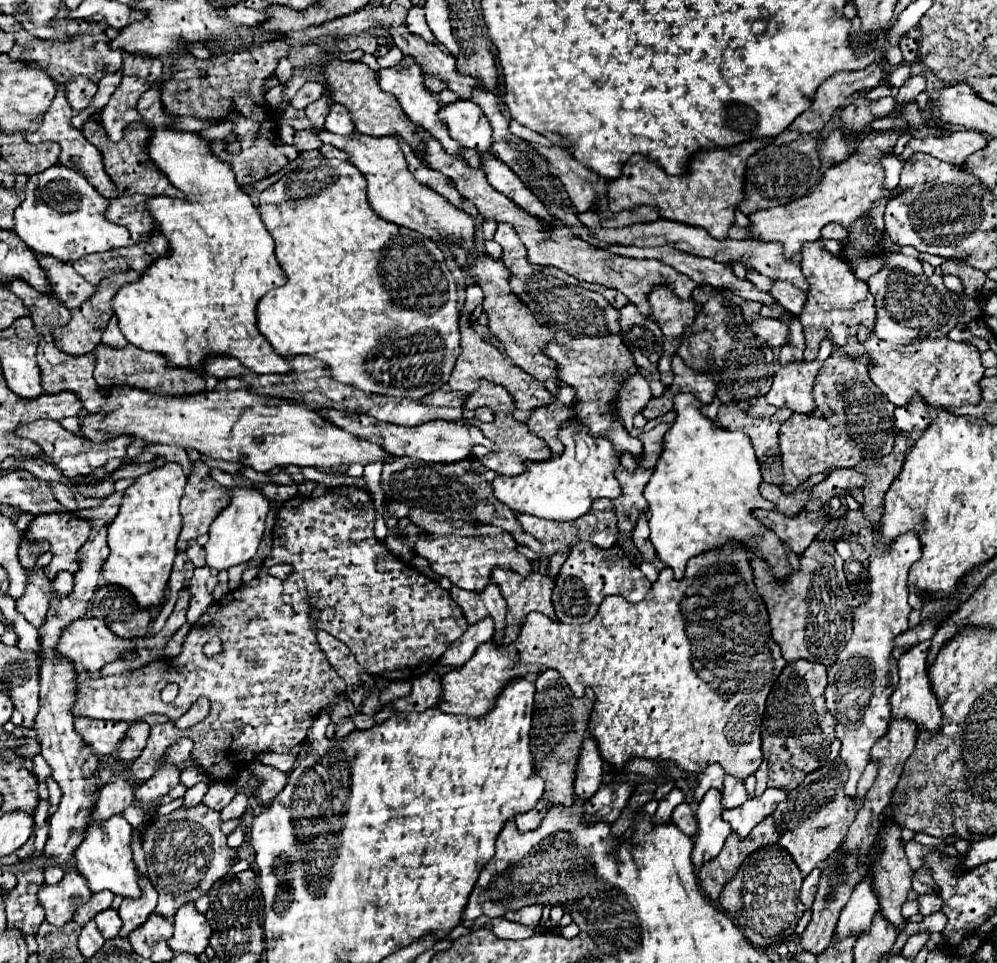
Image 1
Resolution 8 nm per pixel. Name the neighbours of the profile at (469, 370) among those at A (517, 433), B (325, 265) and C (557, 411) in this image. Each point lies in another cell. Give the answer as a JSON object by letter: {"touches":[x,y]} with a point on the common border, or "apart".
{"A":{"touches":[518,419]},"B":{"touches":[458,353]},"C":{"touches":[541,408]}}

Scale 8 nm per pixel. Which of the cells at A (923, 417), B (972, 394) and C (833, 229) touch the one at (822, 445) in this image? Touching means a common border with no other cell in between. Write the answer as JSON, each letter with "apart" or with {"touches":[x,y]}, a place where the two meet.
{"A":{"touches":[893,420]},"B":{"touches":[875,384]},"C":"apart"}

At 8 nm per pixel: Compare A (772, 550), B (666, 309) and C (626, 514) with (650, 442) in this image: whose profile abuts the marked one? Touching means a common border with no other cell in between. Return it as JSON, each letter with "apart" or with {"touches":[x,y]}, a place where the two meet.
{"A":{"touches":[662,445]},"B":"apart","C":{"touches":[645,466]}}

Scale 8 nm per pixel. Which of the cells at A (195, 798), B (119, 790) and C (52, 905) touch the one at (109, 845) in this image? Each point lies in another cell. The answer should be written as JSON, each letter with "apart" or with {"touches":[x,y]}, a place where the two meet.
{"A":"apart","B":{"touches":[106,820]},"C":{"touches":[84,878]}}

